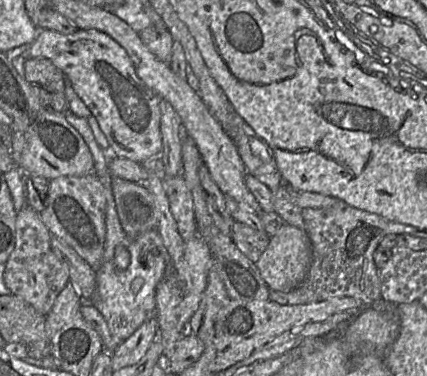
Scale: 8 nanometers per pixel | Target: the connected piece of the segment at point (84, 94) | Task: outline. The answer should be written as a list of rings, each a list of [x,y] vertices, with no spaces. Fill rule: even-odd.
[[[41,30],[21,57],[48,59],[65,74],[96,119],[114,157],[141,164],[160,154],[161,98],[138,77],[126,50],[109,35],[97,30],[78,30],[70,35]]]

